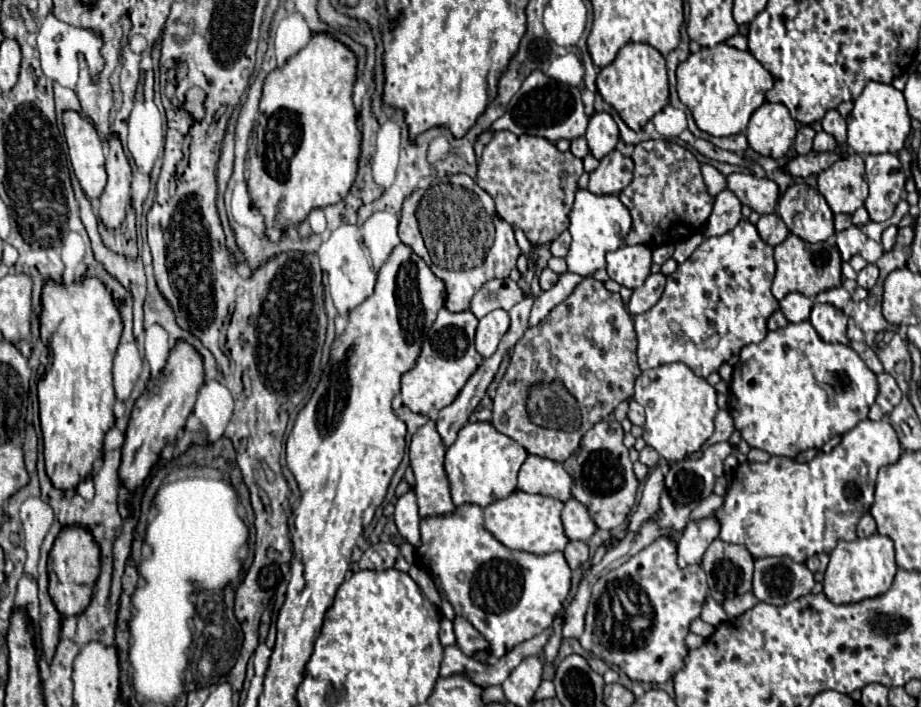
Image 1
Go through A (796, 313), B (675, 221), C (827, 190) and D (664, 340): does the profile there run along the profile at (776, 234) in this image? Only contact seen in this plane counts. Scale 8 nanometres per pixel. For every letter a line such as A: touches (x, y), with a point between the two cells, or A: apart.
A: apart
B: apart
C: apart
D: touches (761, 237)

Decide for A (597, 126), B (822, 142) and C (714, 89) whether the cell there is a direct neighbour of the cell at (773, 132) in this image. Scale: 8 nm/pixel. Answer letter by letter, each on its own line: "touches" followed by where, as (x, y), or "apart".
A: apart
B: apart
C: touches (752, 114)

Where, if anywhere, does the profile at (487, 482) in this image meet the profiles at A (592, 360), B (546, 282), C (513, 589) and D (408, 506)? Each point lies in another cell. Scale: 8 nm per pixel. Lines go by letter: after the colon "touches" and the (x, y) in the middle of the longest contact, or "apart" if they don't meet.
A: touches (509, 437)
B: apart
C: touches (471, 503)
D: apart

